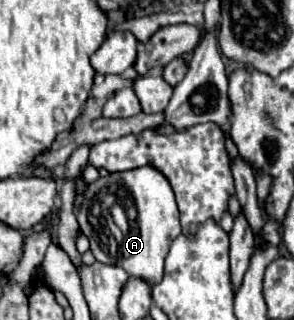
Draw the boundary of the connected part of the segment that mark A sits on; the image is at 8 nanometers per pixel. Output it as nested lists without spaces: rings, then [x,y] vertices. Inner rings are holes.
[[[141,167],[133,171],[123,171],[123,173],[109,173],[105,177],[99,177],[95,183],[87,185],[85,191],[85,201],[79,209],[79,227],[81,233],[87,235],[91,243],[91,253],[99,263],[105,265],[119,265],[123,267],[131,277],[143,279],[147,285],[157,285],[163,277],[163,261],[169,251],[169,245],[173,239],[181,235],[181,225],[179,225],[179,211],[175,203],[173,189],[169,181],[155,169],[155,167]]]

